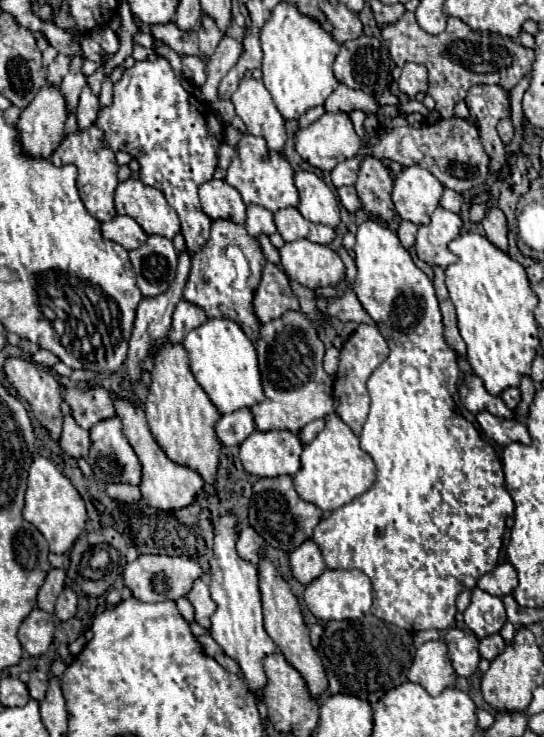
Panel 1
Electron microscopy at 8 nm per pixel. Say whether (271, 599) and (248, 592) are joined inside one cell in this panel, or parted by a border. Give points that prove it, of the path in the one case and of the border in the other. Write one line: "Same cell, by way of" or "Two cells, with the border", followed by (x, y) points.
Two cells, with the border (257, 565), (264, 625), (266, 633), (276, 644), (277, 650)

